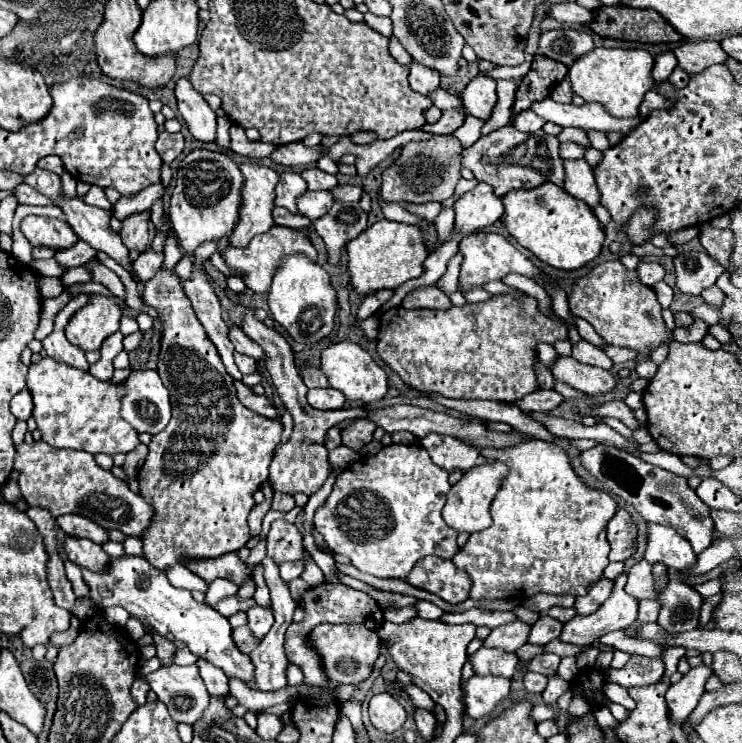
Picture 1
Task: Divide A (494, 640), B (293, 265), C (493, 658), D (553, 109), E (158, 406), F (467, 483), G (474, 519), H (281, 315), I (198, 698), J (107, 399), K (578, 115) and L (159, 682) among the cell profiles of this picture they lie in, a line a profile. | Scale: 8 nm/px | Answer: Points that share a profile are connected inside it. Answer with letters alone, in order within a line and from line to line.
A
B H
C
D K
E
F G
I L
J

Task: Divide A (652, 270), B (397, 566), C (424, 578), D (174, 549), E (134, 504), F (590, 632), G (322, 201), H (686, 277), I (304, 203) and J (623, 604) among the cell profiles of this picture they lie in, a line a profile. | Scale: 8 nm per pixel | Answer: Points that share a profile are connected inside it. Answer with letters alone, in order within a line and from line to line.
A
B
C
D
E
F J
G I
H

